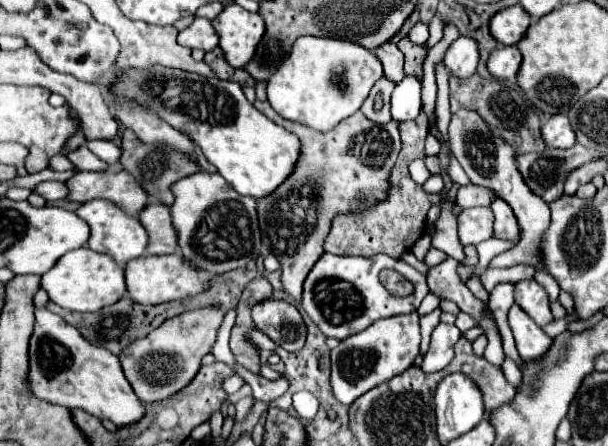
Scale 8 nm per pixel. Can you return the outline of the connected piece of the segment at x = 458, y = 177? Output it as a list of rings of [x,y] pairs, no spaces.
[[[450,157],[452,161],[450,161],[450,167],[448,167],[448,171],[450,171],[450,177],[452,177],[452,181],[454,183],[458,183],[460,187],[464,187],[464,185],[470,185],[470,181],[468,181],[468,177],[466,177],[466,173],[464,173],[464,169],[460,167],[460,163],[454,159],[454,157]]]

